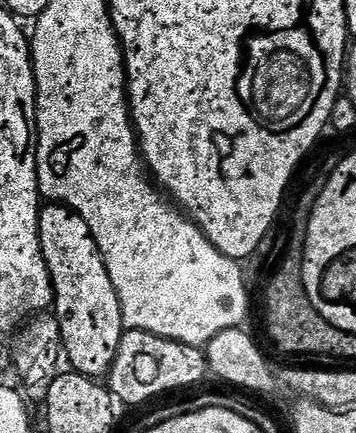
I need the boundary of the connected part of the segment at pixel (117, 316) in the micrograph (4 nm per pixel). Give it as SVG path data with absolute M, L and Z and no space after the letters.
M48 203L40 213L40 242L43 244L44 258L51 272L54 294L54 311L61 327L64 351L72 363L71 368L84 377L97 379L107 376L115 366L123 337L126 332L124 313L120 297L105 267L104 256L92 229L82 217L69 207L59 203Z

